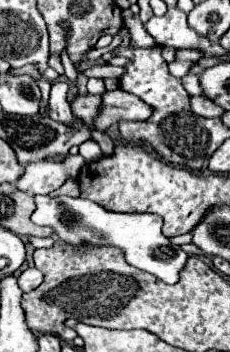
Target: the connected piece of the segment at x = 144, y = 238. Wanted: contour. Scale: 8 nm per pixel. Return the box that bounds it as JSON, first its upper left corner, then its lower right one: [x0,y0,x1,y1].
[32,196,190,284]

